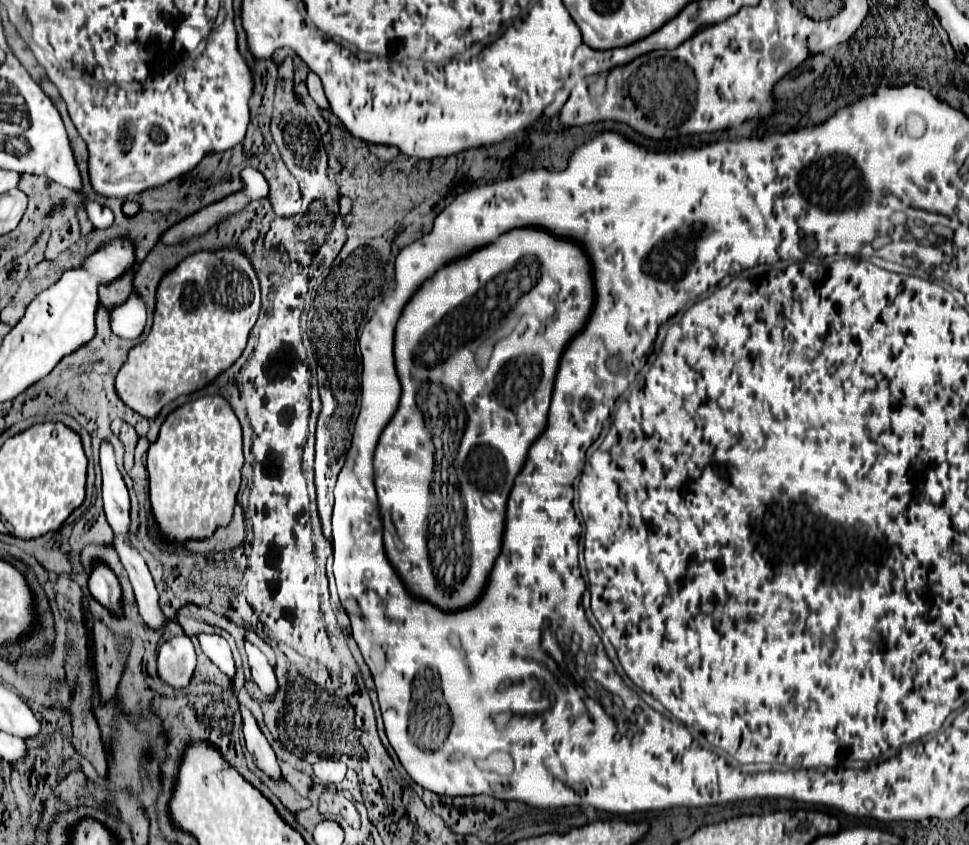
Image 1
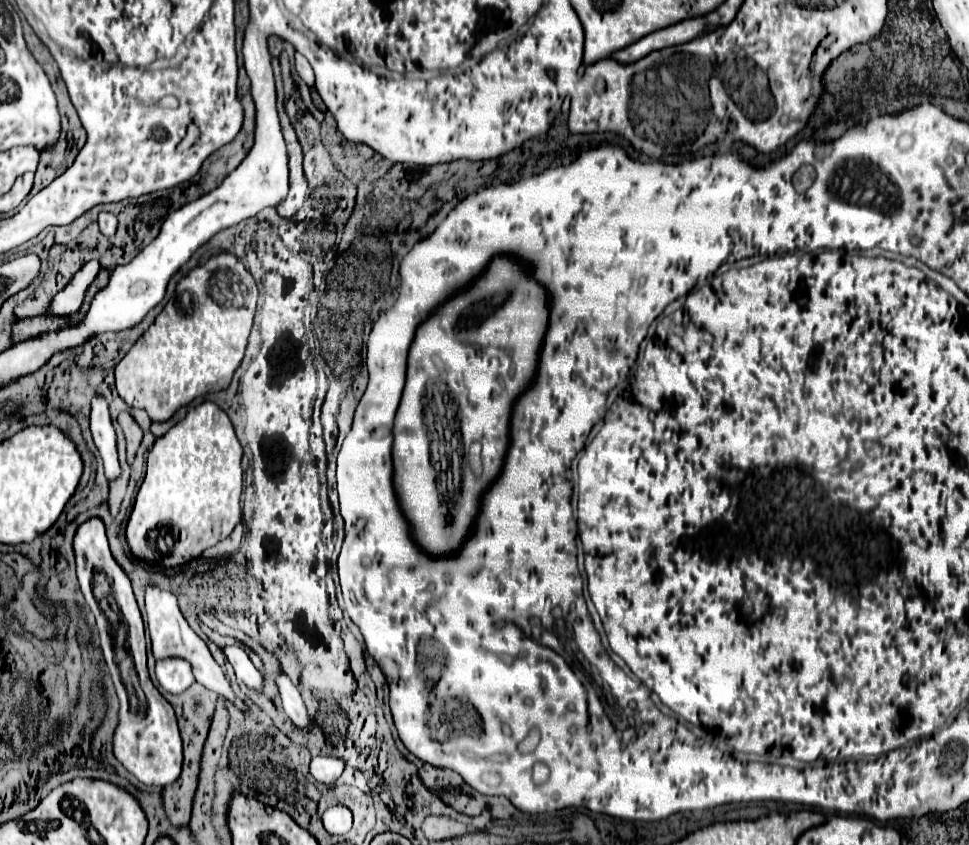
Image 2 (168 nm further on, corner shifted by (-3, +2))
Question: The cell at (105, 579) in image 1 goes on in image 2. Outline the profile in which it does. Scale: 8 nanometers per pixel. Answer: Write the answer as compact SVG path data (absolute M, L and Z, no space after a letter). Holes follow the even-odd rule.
M90 519L80 525L74 537L74 553L80 589L96 617L106 667L120 699L120 723L113 736L114 755L141 783L147 786L169 785L178 779L182 769L182 739L176 715L172 705L150 681L140 609L128 575L110 553L104 523L100 519Z

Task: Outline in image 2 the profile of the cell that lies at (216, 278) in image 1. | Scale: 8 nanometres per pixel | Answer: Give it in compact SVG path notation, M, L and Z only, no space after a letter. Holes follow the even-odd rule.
M218 253L204 265L196 265L178 285L174 299L166 303L154 325L134 343L134 347L116 365L118 395L136 409L144 409L152 421L168 421L174 411L188 405L194 397L222 391L230 385L232 373L240 365L248 335L254 323L258 287L250 271L230 253Z

